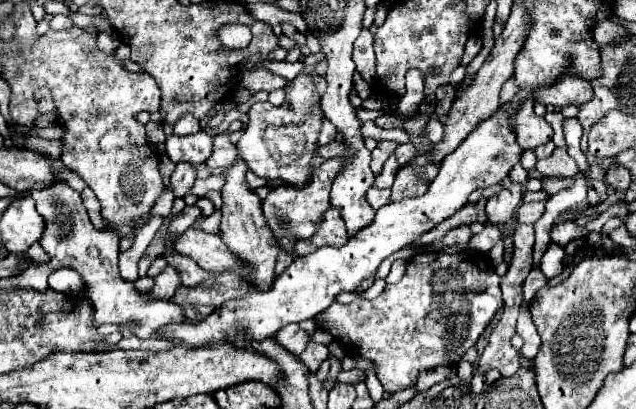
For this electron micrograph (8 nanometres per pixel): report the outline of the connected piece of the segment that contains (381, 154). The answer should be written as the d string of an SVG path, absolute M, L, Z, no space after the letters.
M379 141L379 143L377 143L377 147L375 147L373 153L371 153L371 171L373 171L375 175L381 173L383 163L385 163L387 157L395 151L395 147L397 147L397 143L393 143L393 141Z

